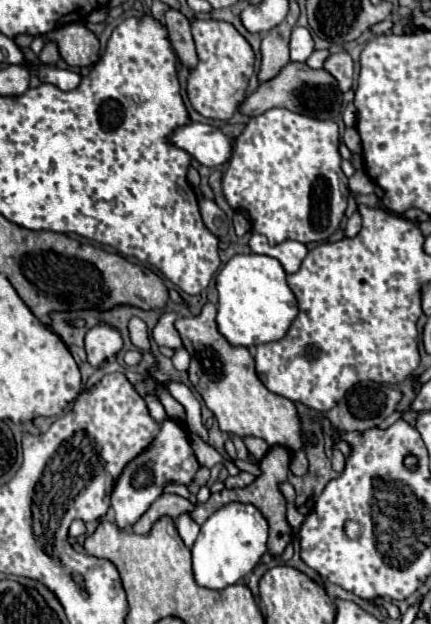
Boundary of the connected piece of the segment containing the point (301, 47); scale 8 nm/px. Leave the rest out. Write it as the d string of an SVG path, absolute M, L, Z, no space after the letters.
M294 27L290 39L290 59L292 61L306 61L314 51L312 35L306 27Z

